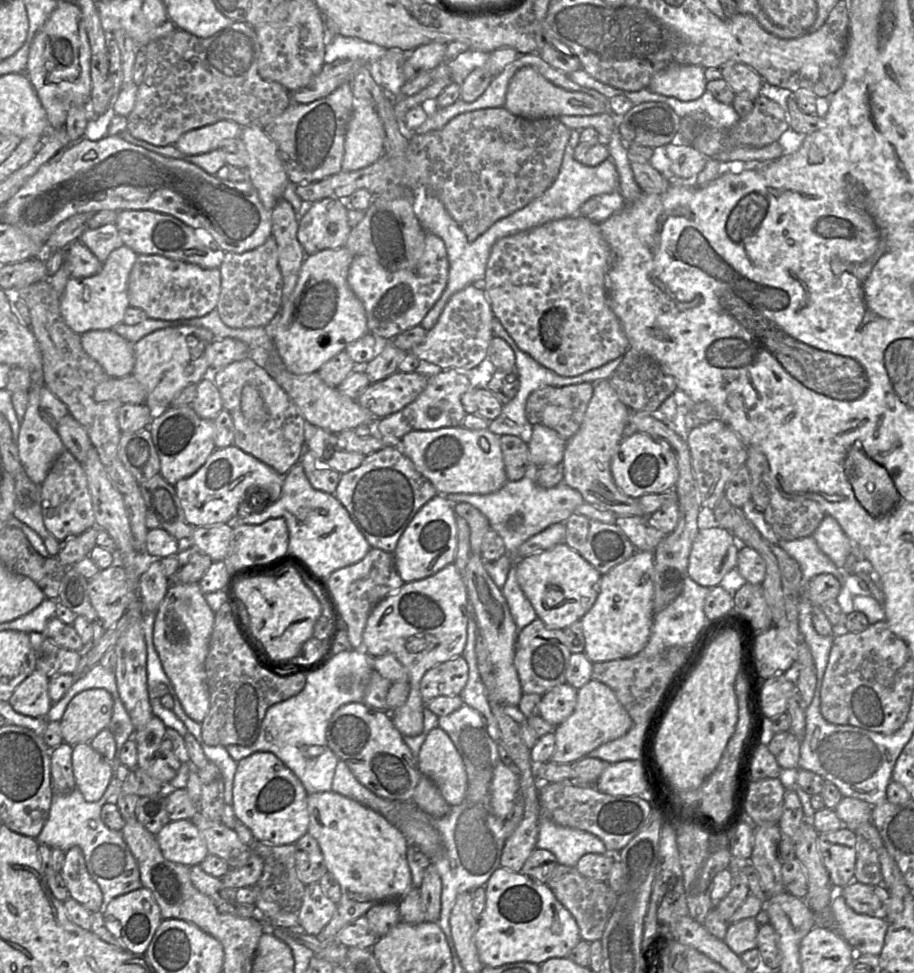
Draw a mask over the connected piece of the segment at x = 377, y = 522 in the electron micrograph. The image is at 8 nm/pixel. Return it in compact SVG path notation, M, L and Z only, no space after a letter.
M386 446L366 456L358 468L341 474L334 496L348 511L371 548L393 553L415 514L437 494L433 484L399 448Z

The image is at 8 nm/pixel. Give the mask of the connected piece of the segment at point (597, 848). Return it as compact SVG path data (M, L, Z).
M541 809L536 848L550 851L555 855L559 864L568 867L575 867L580 858L586 854L608 853L605 844L595 835L582 830L560 826L546 817L542 817Z

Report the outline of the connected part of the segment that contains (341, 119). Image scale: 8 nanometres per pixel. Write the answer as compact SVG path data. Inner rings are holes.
M350 82L340 85L328 96L309 104L291 103L263 130L276 144L288 179L296 186L323 180L342 170L344 142L353 113Z

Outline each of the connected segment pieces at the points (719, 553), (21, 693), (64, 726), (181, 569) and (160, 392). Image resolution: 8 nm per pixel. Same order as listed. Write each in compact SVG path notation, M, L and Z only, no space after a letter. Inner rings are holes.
M715 521L703 523L691 547L687 575L701 586L708 588L718 586L723 577L736 568L738 550L742 546L746 545L740 545L728 530L715 525Z
M34 670L6 698L16 712L45 718L52 705L48 694L49 679L41 671Z
M101 688L84 690L67 705L60 720L63 742L74 746L89 743L100 731L108 729L113 699Z
M183 544L176 556L178 567L169 577L169 586L171 584L198 583L213 562L207 554L191 544Z
M176 326L156 330L133 344L135 364L131 376L133 376L145 389L145 405L150 409L152 418L163 414L177 394L190 384L197 384L203 379L204 374L210 368L207 361L207 349L215 341L213 334L202 327Z

